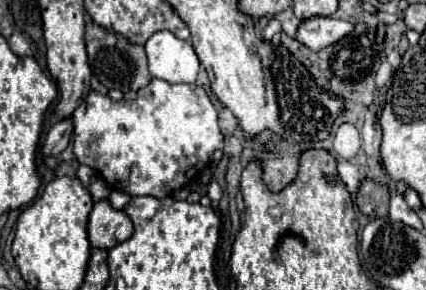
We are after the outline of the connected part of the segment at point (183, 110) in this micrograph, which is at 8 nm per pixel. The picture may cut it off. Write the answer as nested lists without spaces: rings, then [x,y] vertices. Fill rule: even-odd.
[[[153,78],[135,100],[113,100],[91,90],[71,118],[77,160],[97,170],[113,190],[129,196],[169,196],[191,182],[209,164],[211,154],[223,148],[217,110],[197,84],[167,84]]]

